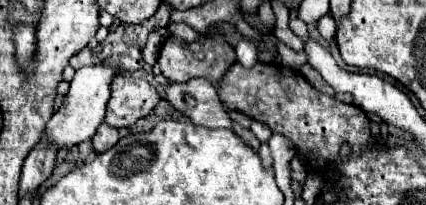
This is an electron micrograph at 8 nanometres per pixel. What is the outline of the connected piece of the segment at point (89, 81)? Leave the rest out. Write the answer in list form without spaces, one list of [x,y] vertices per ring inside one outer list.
[[[95,63],[95,65],[87,65],[87,67],[81,67],[75,71],[71,89],[63,97],[61,109],[55,111],[55,115],[49,119],[49,123],[45,127],[49,139],[53,143],[57,143],[57,147],[73,147],[95,135],[97,127],[103,123],[103,117],[105,117],[105,105],[109,101],[111,81],[113,81],[115,73],[117,73],[117,69],[111,63]]]

